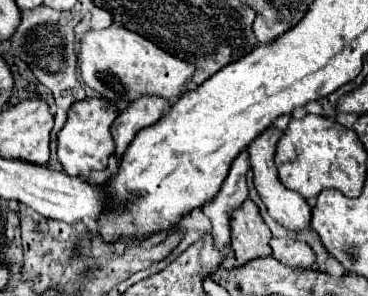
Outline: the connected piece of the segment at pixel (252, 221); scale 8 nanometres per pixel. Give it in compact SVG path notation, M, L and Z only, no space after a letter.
M245 199L243 207L233 211L229 225L231 225L231 247L235 249L239 265L257 257L271 255L269 251L271 231L263 223L257 205L251 199Z

